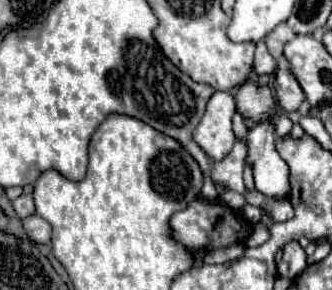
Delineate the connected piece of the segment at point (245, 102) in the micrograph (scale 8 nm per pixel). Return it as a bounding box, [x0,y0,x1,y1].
[235,82,277,128]

